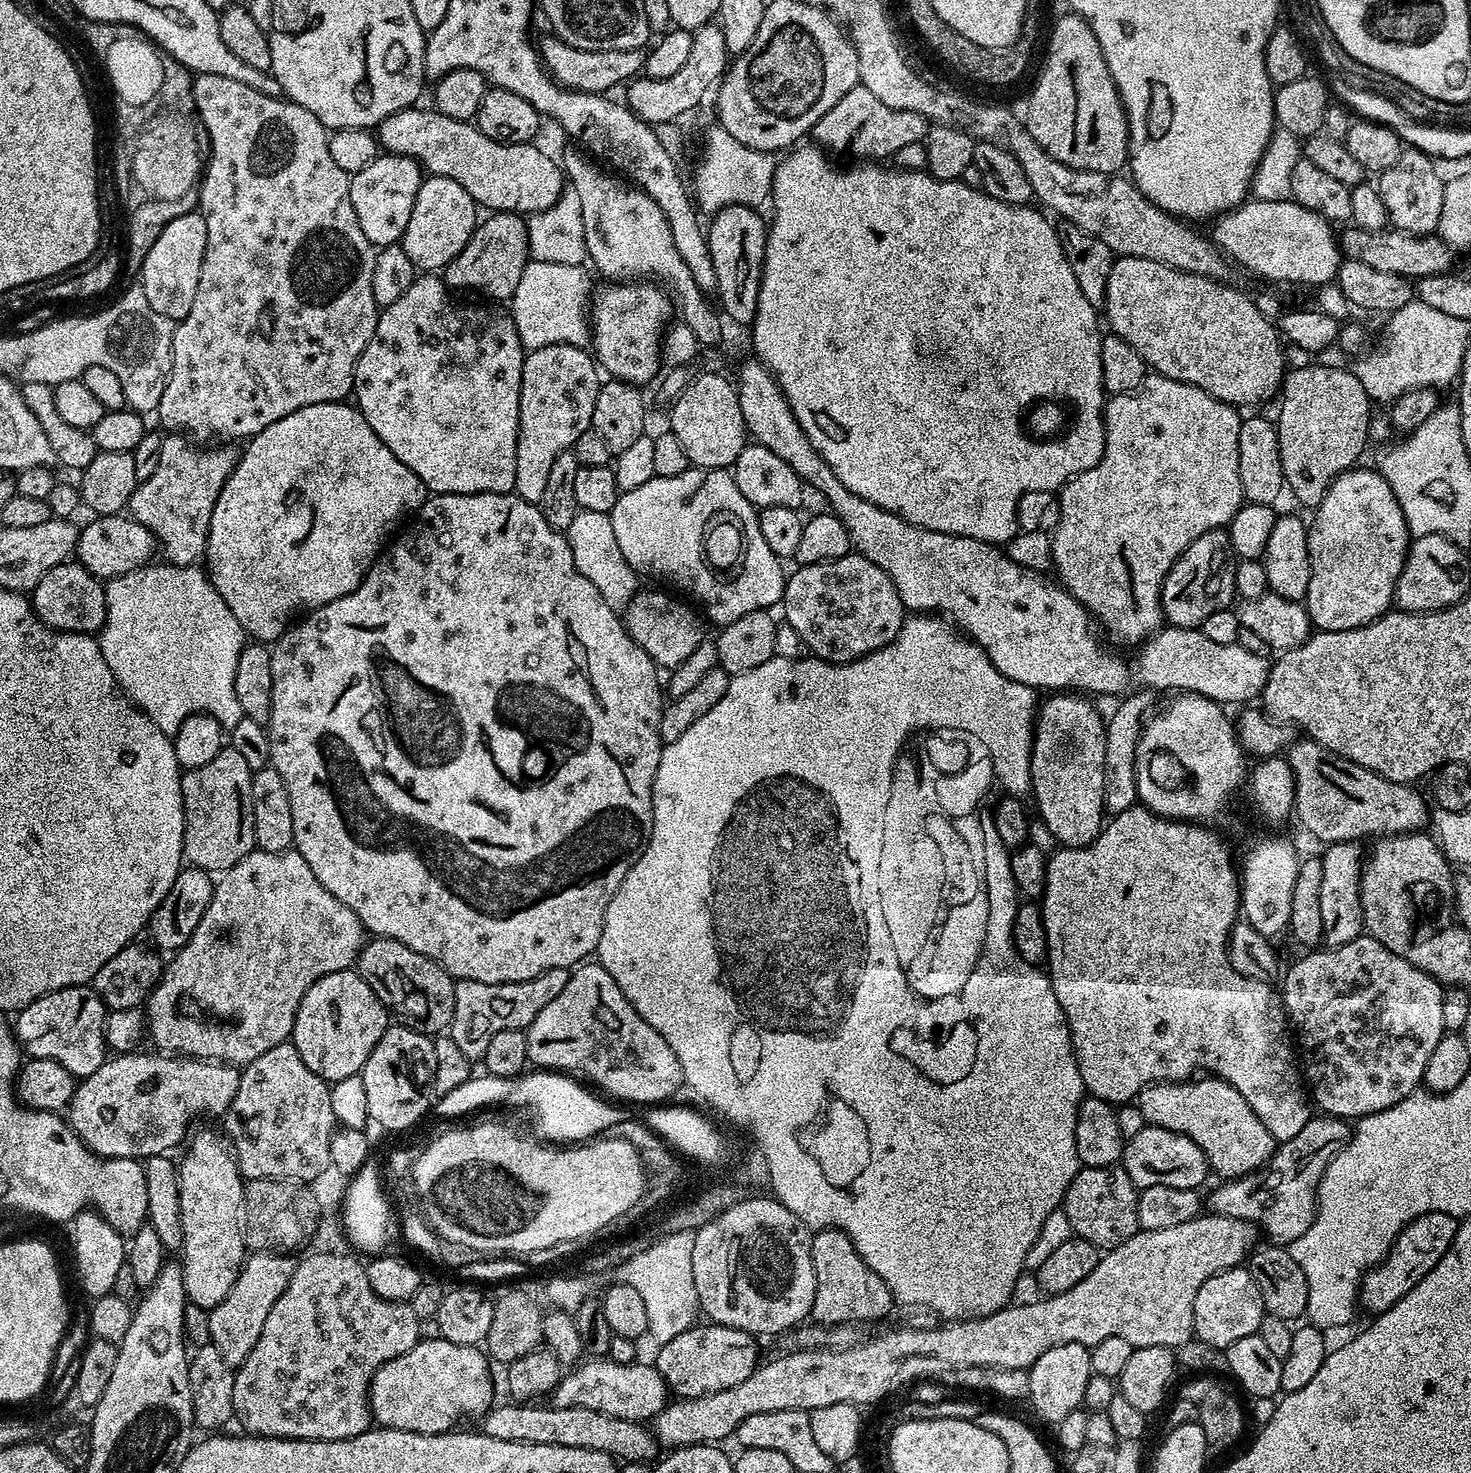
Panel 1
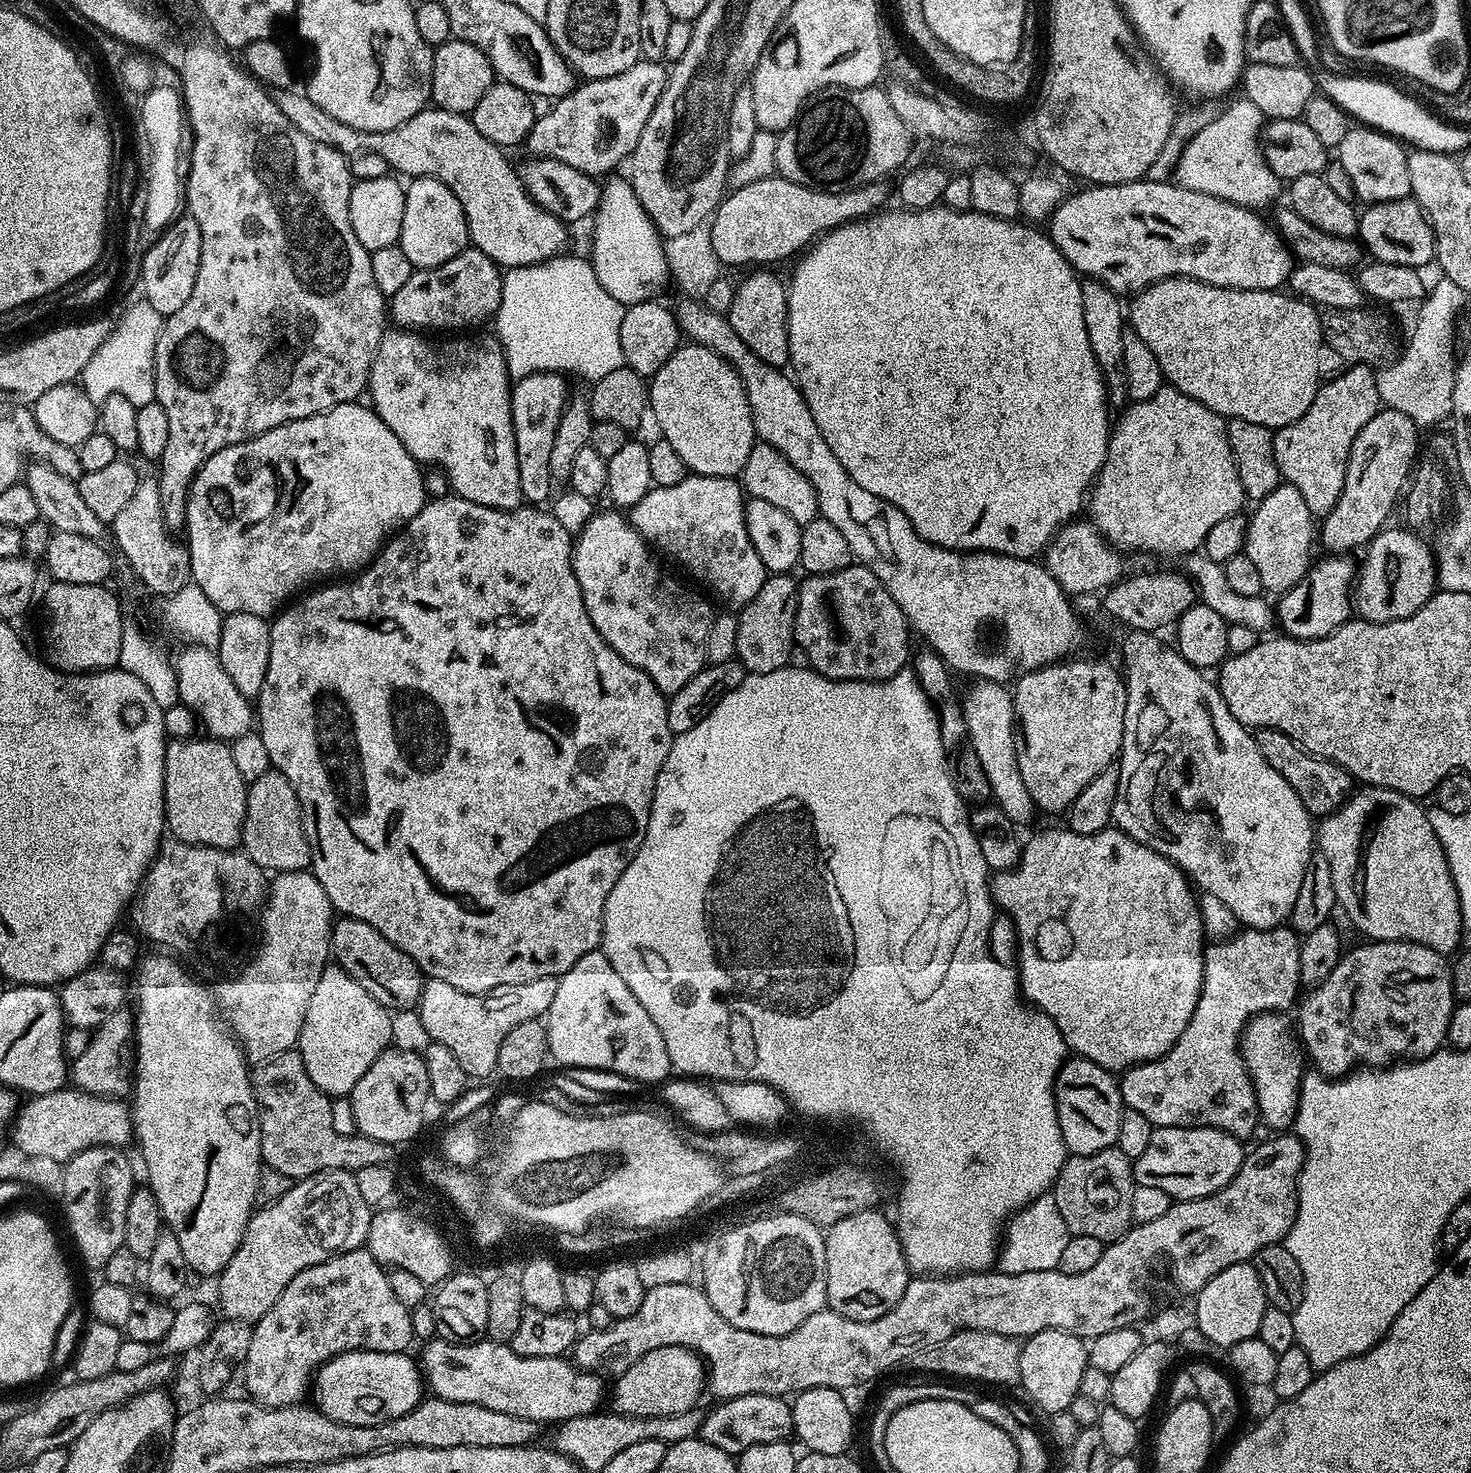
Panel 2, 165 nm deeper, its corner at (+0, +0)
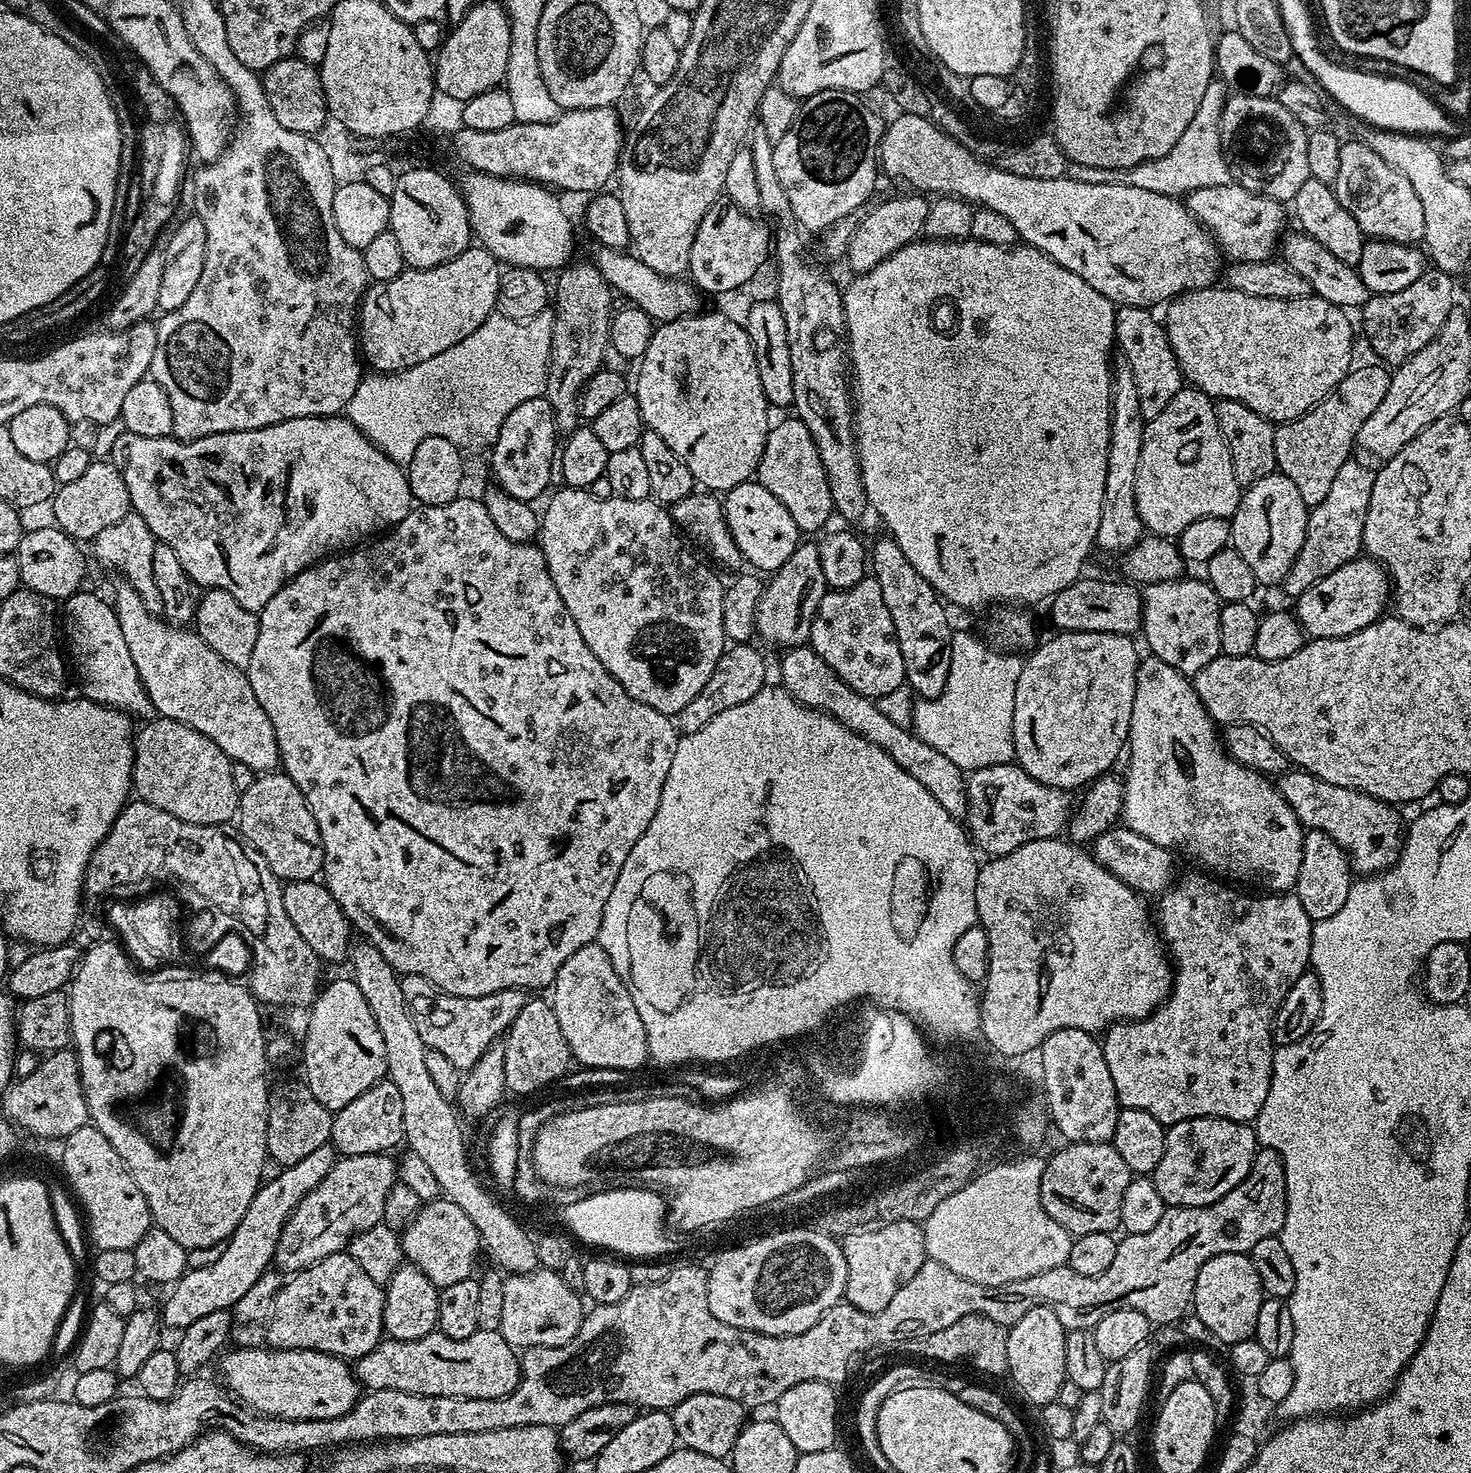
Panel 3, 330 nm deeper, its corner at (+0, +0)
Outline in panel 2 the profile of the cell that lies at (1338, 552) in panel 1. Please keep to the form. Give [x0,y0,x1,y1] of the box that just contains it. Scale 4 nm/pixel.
[1274,554,1358,640]

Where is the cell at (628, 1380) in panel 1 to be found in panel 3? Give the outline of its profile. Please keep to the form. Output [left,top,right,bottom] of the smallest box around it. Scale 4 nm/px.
[355,1330,520,1398]

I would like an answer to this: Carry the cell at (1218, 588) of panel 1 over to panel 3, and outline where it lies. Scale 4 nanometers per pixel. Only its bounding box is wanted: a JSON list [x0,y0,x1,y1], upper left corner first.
[1050,578,1142,636]

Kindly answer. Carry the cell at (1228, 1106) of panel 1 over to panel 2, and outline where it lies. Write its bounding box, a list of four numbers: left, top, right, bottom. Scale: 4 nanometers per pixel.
[1119,926,1302,1138]

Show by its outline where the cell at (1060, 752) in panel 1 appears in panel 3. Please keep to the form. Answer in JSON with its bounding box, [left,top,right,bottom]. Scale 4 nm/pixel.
[1014,631,1142,790]

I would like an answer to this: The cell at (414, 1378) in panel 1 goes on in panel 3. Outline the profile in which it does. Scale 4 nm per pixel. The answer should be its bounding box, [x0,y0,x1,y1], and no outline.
[219,1346,362,1420]

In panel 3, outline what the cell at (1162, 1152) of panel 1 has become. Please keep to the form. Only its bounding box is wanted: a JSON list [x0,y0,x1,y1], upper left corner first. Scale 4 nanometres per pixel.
[1150,1116,1257,1208]

